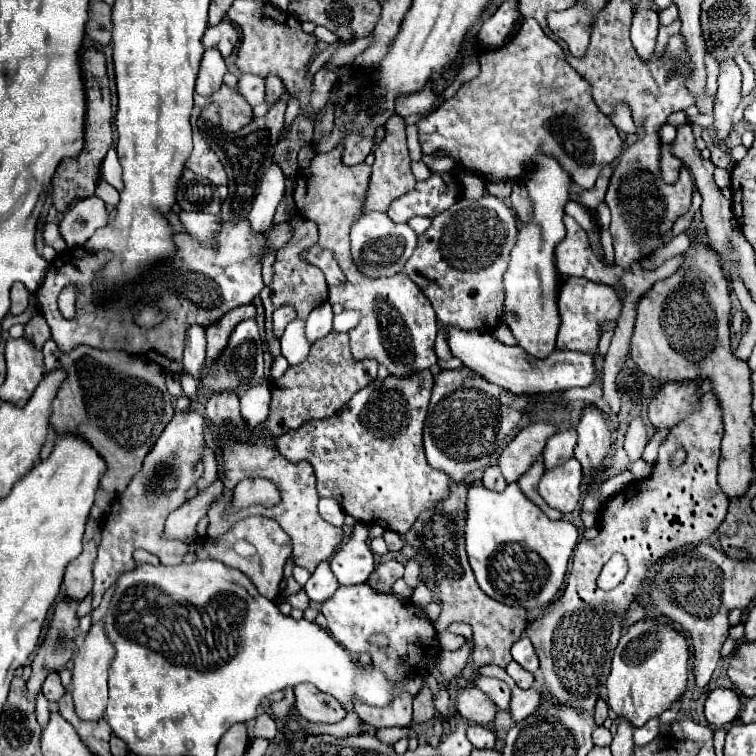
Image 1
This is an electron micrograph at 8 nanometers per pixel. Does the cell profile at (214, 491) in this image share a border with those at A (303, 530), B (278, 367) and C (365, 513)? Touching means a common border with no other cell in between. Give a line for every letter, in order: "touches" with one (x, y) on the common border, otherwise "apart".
A: touches (220, 498)
B: apart
C: apart

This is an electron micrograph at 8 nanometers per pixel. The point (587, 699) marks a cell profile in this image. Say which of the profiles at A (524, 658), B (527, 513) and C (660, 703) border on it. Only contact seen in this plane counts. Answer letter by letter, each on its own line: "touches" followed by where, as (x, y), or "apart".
A: touches (534, 649)
B: touches (573, 549)
C: touches (611, 661)

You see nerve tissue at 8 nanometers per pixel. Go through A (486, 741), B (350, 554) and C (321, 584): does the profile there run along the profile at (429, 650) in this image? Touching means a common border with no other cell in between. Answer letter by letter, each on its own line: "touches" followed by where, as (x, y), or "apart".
A: apart
B: touches (353, 584)
C: touches (329, 597)

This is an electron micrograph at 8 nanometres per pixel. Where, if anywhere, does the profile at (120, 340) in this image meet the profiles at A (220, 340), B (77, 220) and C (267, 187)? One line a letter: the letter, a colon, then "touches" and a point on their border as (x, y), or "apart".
A: touches (228, 312)
B: touches (75, 246)
C: touches (251, 227)

